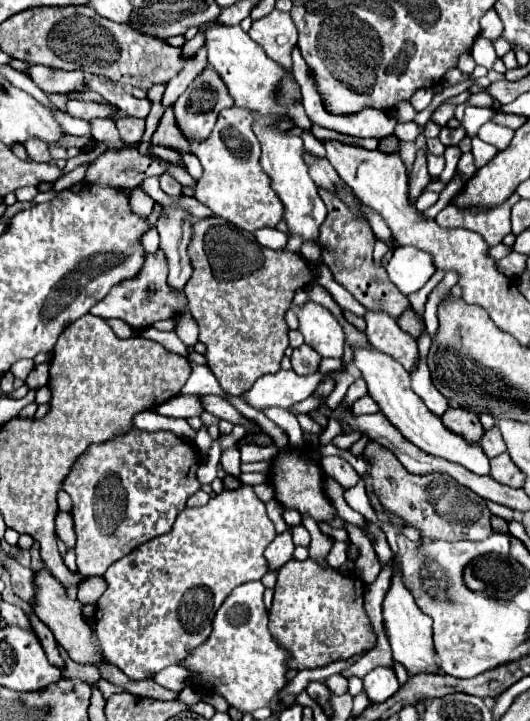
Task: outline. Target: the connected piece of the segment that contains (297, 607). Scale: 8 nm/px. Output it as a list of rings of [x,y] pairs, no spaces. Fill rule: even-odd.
[[[312,558],[290,560],[278,570],[270,608],[272,636],[292,648],[292,668],[320,668],[350,658],[376,644],[376,634],[364,612],[364,582],[356,572],[344,578],[338,570],[326,570]]]

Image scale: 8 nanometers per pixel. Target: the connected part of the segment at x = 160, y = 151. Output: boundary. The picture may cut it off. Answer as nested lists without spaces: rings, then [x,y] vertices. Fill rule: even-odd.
[[[151,145],[149,148],[149,153],[158,155],[161,158],[167,159],[171,162],[181,165],[184,169],[186,168],[180,153],[174,151],[171,148]]]

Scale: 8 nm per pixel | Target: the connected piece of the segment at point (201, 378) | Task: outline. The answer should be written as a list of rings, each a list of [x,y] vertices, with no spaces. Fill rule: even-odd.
[[[192,364],[192,374],[186,382],[186,386],[182,388],[184,394],[216,394],[216,396],[226,396],[226,392],[220,388],[216,376],[212,374],[212,370],[208,366],[196,366]]]

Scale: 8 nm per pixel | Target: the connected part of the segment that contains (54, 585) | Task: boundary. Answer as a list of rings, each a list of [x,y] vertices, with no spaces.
[[[46,568],[34,572],[34,584],[36,584],[34,614],[54,632],[54,638],[68,650],[70,658],[80,662],[80,664],[88,664],[88,662],[98,664],[100,660],[104,660],[94,632],[90,630],[90,626],[82,618],[82,604],[78,600],[68,598],[66,588]]]

